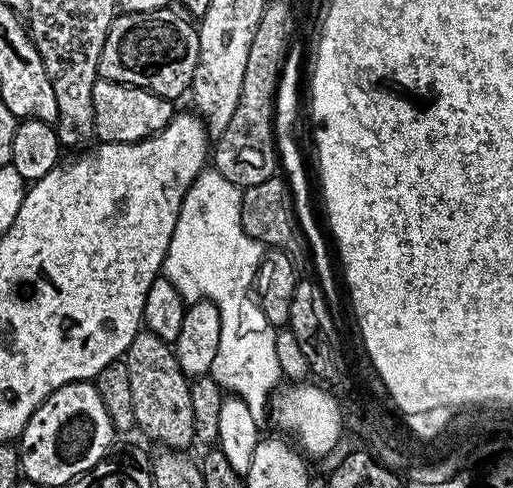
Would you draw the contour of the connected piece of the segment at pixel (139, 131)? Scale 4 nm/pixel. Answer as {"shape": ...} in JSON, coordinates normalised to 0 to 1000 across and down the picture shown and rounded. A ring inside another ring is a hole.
{"shape":[[[193,160],[191,172],[179,182],[179,232],[183,234],[183,275],[201,293],[271,293],[277,285],[288,285],[292,279],[312,273],[331,252],[343,234],[341,213],[333,205],[312,199],[294,186],[283,186],[279,178],[251,178],[246,170],[220,170],[209,162]]]}

